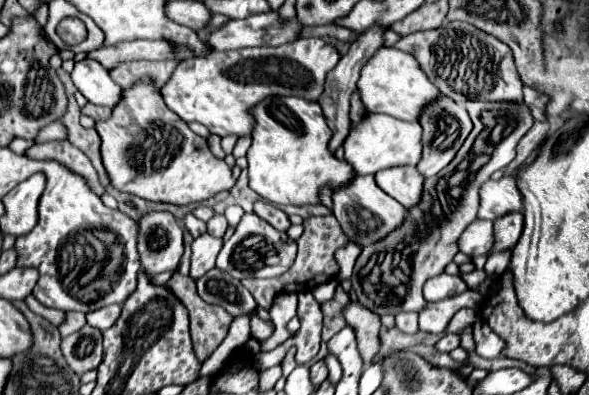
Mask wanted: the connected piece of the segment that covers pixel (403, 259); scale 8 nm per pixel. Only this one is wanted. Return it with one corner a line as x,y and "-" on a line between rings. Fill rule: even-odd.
469,100
467,112
473,120
473,130
459,148
457,156
443,172
435,178
425,180
423,198
421,202
409,210
409,220
395,230
395,234
383,238
383,242
375,242
365,246
359,254
355,268
353,268
353,292
361,304
377,314
393,314
399,312
421,312
429,304
423,298
423,284
445,272
445,266
457,254
457,238
461,232
471,224
477,216
479,208
479,186
497,170
505,168
515,158
515,148
521,136
533,126
531,108
525,102
483,102
483,100
-
481,112
503,112
507,114
507,134
495,144
493,152
489,154
487,164
483,166
465,166
469,152
473,150
475,138
485,130
481,122

